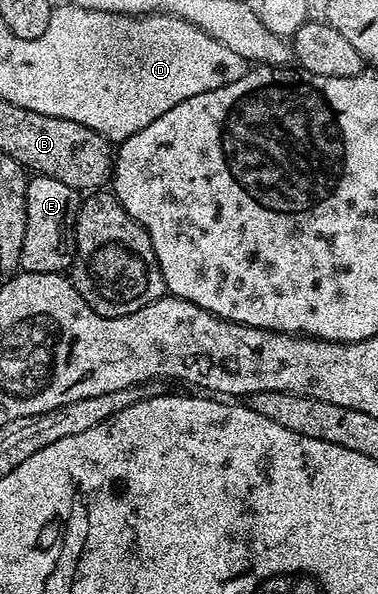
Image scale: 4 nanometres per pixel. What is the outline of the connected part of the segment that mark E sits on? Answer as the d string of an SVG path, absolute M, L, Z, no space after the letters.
M39 175L28 182L26 191L26 240L22 242L20 269L26 273L64 273L72 268L72 256L76 253L76 213L80 210L81 194L58 179Z

